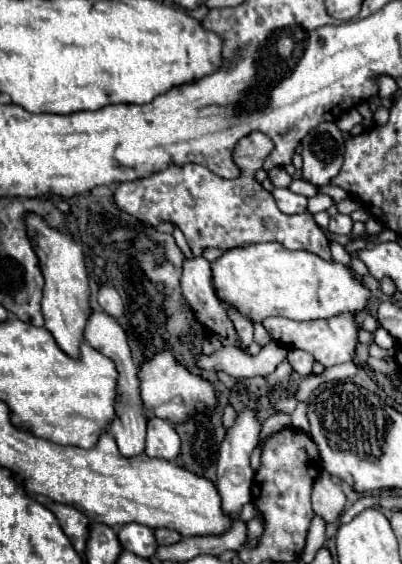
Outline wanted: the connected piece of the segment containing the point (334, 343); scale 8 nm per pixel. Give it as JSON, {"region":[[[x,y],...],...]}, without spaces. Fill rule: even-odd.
{"region":[[[341,313],[339,317],[317,319],[317,321],[293,321],[287,317],[269,317],[263,321],[263,327],[269,331],[269,335],[275,341],[279,341],[287,347],[309,351],[323,367],[351,361],[355,357],[355,347],[359,343],[359,339],[357,339],[359,327],[357,327],[353,313]]]}

